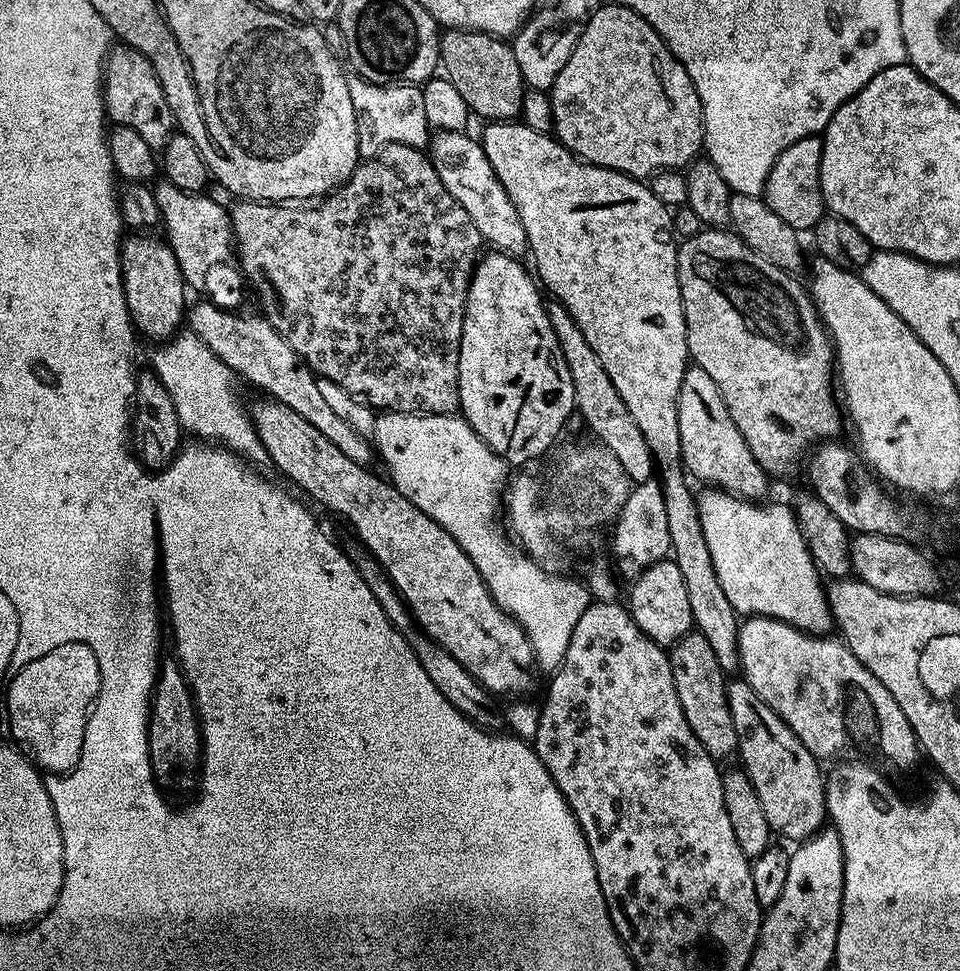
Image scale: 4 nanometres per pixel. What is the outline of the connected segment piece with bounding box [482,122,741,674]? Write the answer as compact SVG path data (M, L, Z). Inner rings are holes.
M492 122L482 135L482 143L486 158L490 158L490 166L494 166L494 174L498 174L498 182L510 194L510 202L514 202L514 210L518 210L518 218L522 218L522 226L526 230L526 238L530 249L530 256L536 259L535 275L539 283L545 289L549 288L553 292L555 299L563 304L565 310L574 318L578 330L586 334L586 342L590 342L590 350L598 354L602 366L606 366L606 374L610 374L610 382L614 382L614 390L622 394L622 402L626 402L626 410L630 410L630 415L634 417L634 422L638 422L638 430L642 430L642 438L646 438L646 445L652 451L655 463L658 465L658 472L664 475L664 496L662 492L662 502L666 506L666 522L670 525L670 542L672 543L671 555L674 557L679 570L682 570L683 581L686 582L687 597L690 600L690 614L695 631L710 642L710 647L714 650L714 655L718 658L718 666L722 666L725 674L736 674L741 671L740 667L740 625L738 613L734 606L730 606L730 598L726 598L726 590L722 590L722 582L718 582L718 574L714 570L714 558L710 558L710 546L706 546L706 534L702 534L702 522L700 521L700 505L697 497L692 496L692 488L686 481L686 469L680 459L680 442L678 426L679 410L679 390L683 382L683 374L690 367L690 357L688 354L688 339L686 338L686 318L684 317L684 307L682 306L682 294L680 293L680 283L678 282L678 266L676 265L676 249L678 247L678 237L672 231L673 213L670 208L659 201L643 179L627 176L621 172L615 172L609 168L603 168L597 164L589 164L587 160L581 160L565 148L555 135L530 130L523 122Z

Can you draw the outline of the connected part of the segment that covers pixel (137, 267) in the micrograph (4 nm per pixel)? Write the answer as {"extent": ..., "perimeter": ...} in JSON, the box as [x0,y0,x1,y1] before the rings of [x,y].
{"extent":[120,234,186,318],"perimeter":[[[132,234],[120,245],[120,269],[128,314],[132,318],[176,318],[172,316],[184,312],[186,285],[182,270],[178,270],[178,258],[174,258],[174,250],[167,239],[152,235],[156,234]]]}

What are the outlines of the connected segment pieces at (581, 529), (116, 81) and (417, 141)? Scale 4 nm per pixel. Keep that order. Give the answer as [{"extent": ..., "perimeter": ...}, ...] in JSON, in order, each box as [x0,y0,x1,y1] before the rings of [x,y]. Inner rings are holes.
[{"extent":[506,442,634,565],"perimeter":[[[599,442],[592,444],[568,444],[560,457],[545,470],[544,476],[511,477],[506,488],[506,528],[511,539],[541,565],[560,564],[568,556],[568,548],[588,548],[596,540],[599,528],[615,525],[622,506],[630,502],[634,484],[628,479],[622,463],[609,448]]]},{"extent":[102,46,174,150],"perimeter":[[[116,46],[109,51],[108,59],[104,61],[104,87],[102,95],[104,98],[104,111],[107,119],[113,125],[130,127],[146,142],[153,150],[163,149],[164,143],[174,132],[174,121],[170,102],[166,102],[166,94],[156,77],[154,66],[138,50],[127,46]]]},{"extent":[348,75,430,157],"perimeter":[[[358,75],[348,76],[350,102],[354,102],[354,114],[358,122],[358,142],[361,157],[377,156],[383,148],[391,144],[405,144],[411,148],[427,149],[430,144],[430,127],[426,118],[425,103],[421,89],[414,84],[375,84]]]}]

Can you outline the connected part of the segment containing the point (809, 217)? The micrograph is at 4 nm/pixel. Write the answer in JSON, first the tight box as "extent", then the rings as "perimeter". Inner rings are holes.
{"extent":[762,135,826,230],"perimeter":[[[819,135],[807,136],[794,146],[786,146],[782,154],[774,162],[767,182],[764,183],[762,199],[782,218],[782,222],[790,222],[798,230],[812,230],[826,215],[824,195],[820,189],[820,163],[824,141]]]}

